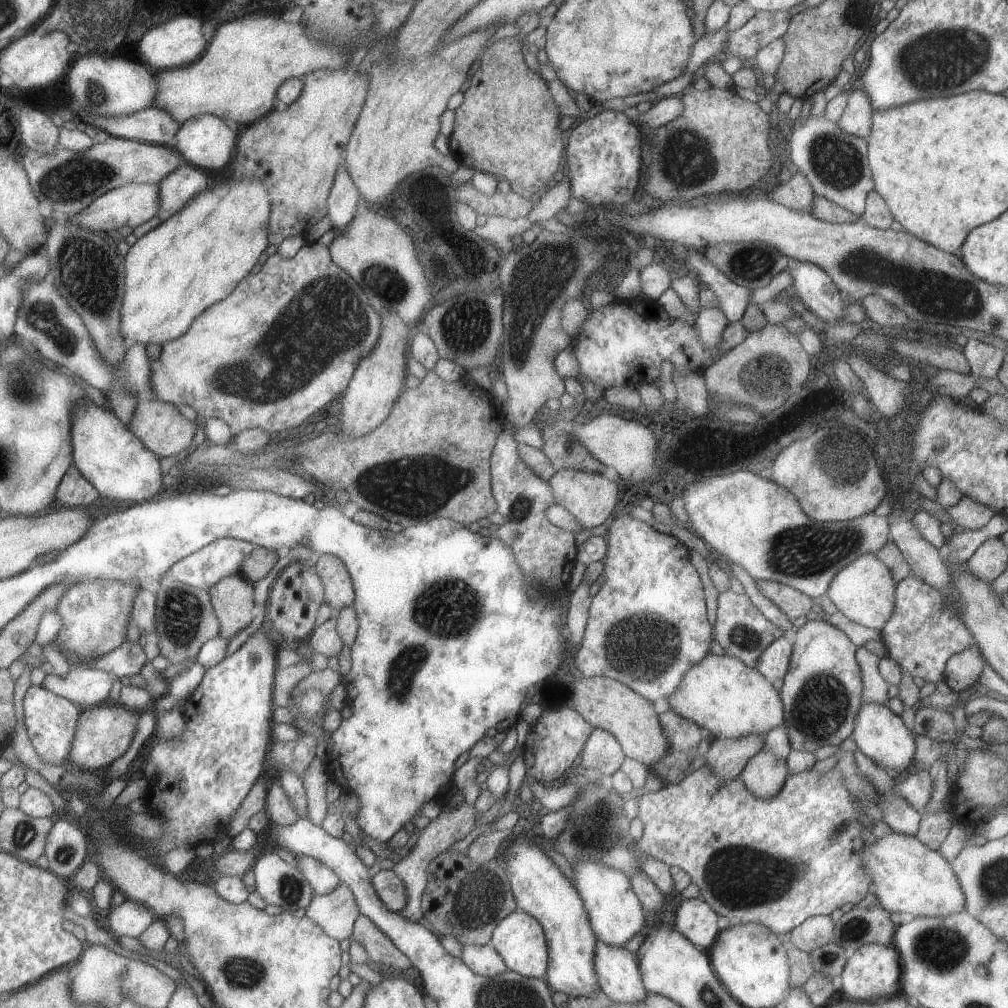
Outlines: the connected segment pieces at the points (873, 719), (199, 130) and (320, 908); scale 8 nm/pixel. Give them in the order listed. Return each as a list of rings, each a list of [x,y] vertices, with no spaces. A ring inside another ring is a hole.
[[[861,702],[854,716],[850,737],[856,744],[856,750],[869,757],[878,767],[890,774],[905,773],[909,761],[913,761],[913,732],[907,730],[899,715],[895,715],[887,705]]]
[[[199,115],[184,120],[174,134],[174,149],[183,157],[187,165],[193,165],[204,172],[215,172],[225,164],[233,163],[236,149],[237,131],[230,123],[213,115]]]
[[[341,882],[329,894],[313,894],[305,915],[340,941],[352,936],[352,926],[360,912],[353,893]]]

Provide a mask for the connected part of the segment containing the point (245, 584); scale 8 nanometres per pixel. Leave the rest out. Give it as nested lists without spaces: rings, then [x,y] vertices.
[[[241,572],[233,573],[224,576],[207,592],[219,623],[218,635],[229,641],[253,619],[255,606],[250,581]]]

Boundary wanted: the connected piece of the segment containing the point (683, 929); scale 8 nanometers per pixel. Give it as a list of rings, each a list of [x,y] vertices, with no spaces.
[[[697,897],[682,900],[675,909],[671,927],[695,948],[708,950],[719,932],[717,915],[704,900]]]

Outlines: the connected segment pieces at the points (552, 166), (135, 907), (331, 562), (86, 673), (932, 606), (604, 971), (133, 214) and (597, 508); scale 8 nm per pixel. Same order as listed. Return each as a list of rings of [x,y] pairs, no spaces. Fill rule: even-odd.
[[[519,36],[505,37],[495,40],[488,46],[486,46],[482,53],[480,54],[479,67],[471,76],[469,80],[469,87],[462,94],[463,99],[461,104],[454,110],[454,127],[451,134],[448,136],[448,150],[449,154],[461,165],[467,166],[467,168],[472,168],[473,170],[479,170],[483,172],[495,174],[501,176],[501,178],[507,179],[509,186],[514,193],[521,195],[524,199],[529,200],[529,196],[533,193],[537,193],[541,198],[542,192],[547,189],[547,182],[551,180],[556,172],[561,166],[561,158],[563,156],[563,137],[566,138],[562,131],[559,129],[559,120],[562,118],[557,109],[557,105],[553,101],[551,94],[549,93],[549,88],[545,85],[543,78],[537,74],[535,71],[529,69],[525,62],[523,61],[521,53],[521,43]]]
[[[127,898],[107,912],[112,937],[138,937],[155,919],[154,912],[144,904]]]
[[[324,552],[313,567],[324,588],[324,602],[336,611],[354,603],[351,577],[341,559]]]
[[[69,665],[63,676],[48,670],[40,685],[82,709],[102,704],[108,697],[115,677],[114,674],[99,669]]]
[[[911,572],[895,585],[893,610],[882,626],[880,636],[888,656],[901,669],[905,669],[912,678],[921,678],[925,683],[933,682],[933,684],[941,682],[947,659],[953,654],[969,648],[973,643],[970,631],[967,630],[962,620],[952,615],[952,612],[945,606],[944,598],[940,595],[940,592],[931,588],[924,580]]]
[[[595,941],[593,970],[598,988],[613,1003],[635,1004],[647,994],[637,970],[633,954],[623,947],[614,947]]]
[[[127,183],[114,189],[108,190],[105,194],[98,196],[89,206],[82,211],[76,212],[68,218],[68,223],[95,231],[100,234],[113,232],[121,226],[130,226],[132,229],[143,222],[147,222],[156,214],[158,207],[158,186],[149,183]]]
[[[559,469],[550,476],[548,482],[553,493],[554,503],[565,508],[582,528],[590,529],[601,524],[611,514],[611,510],[619,501],[617,494],[620,490],[617,483],[608,480],[601,473],[577,469]]]

